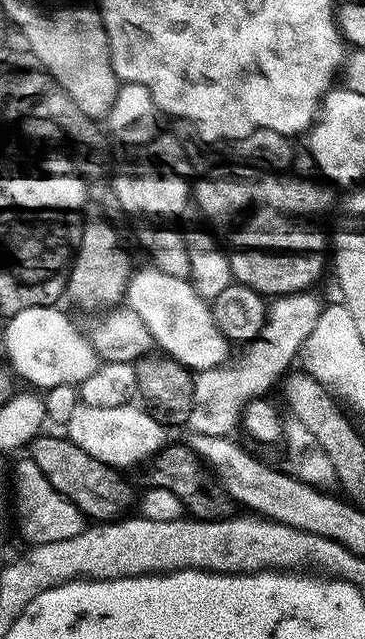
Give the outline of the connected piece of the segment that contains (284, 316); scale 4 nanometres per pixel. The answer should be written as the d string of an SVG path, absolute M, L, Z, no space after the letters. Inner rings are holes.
M310 290L298 291L295 295L281 295L270 300L267 308L267 319L263 323L261 337L250 340L239 359L238 367L233 363L213 369L198 371L193 377L192 410L186 422L186 426L192 434L203 436L225 437L242 422L243 407L248 401L256 398L264 398L269 391L288 374L291 361L295 361L299 350L303 348L303 341L309 329L314 325L321 310L321 302Z

